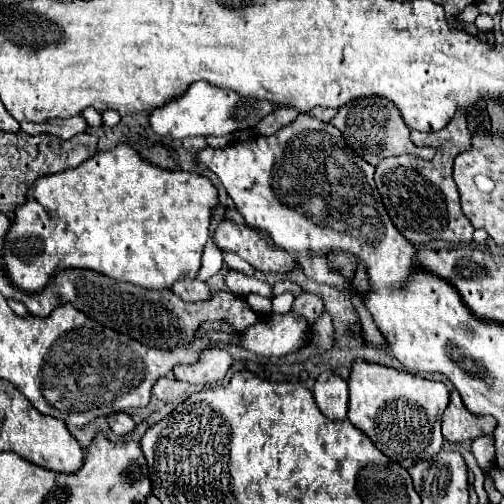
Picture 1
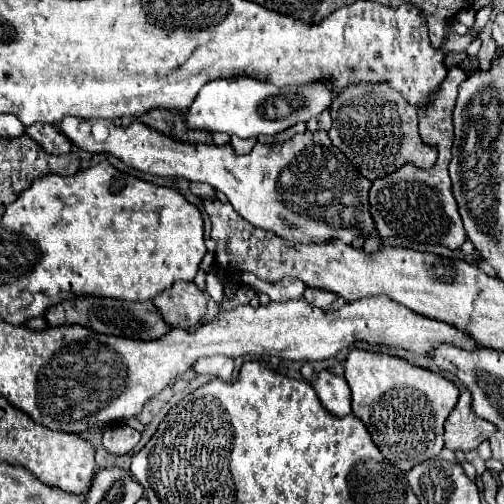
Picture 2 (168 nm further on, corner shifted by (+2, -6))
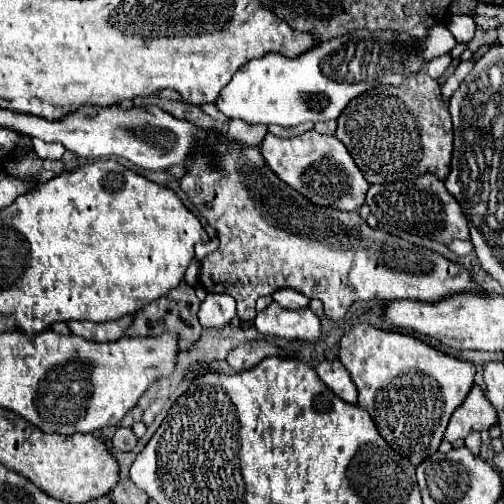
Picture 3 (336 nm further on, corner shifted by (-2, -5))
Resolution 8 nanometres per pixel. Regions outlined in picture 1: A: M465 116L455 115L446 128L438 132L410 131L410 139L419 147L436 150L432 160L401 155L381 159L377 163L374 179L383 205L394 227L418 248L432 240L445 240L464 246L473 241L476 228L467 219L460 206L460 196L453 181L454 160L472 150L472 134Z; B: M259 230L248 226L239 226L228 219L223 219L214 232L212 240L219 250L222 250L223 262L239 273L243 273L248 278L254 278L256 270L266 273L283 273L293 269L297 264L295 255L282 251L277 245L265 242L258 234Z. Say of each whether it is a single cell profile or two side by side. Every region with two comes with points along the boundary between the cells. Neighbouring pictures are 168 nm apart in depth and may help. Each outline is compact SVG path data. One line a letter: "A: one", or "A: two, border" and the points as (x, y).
A: one
B: two, border (222, 252), (234, 251), (256, 269)

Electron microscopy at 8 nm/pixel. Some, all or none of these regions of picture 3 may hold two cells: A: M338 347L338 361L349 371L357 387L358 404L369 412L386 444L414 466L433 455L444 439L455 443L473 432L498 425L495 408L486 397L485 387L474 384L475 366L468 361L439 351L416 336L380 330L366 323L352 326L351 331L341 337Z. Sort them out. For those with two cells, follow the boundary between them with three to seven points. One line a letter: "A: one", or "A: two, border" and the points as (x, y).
A: two, border (474, 384), (462, 402), (451, 413), (443, 433), (444, 438)

